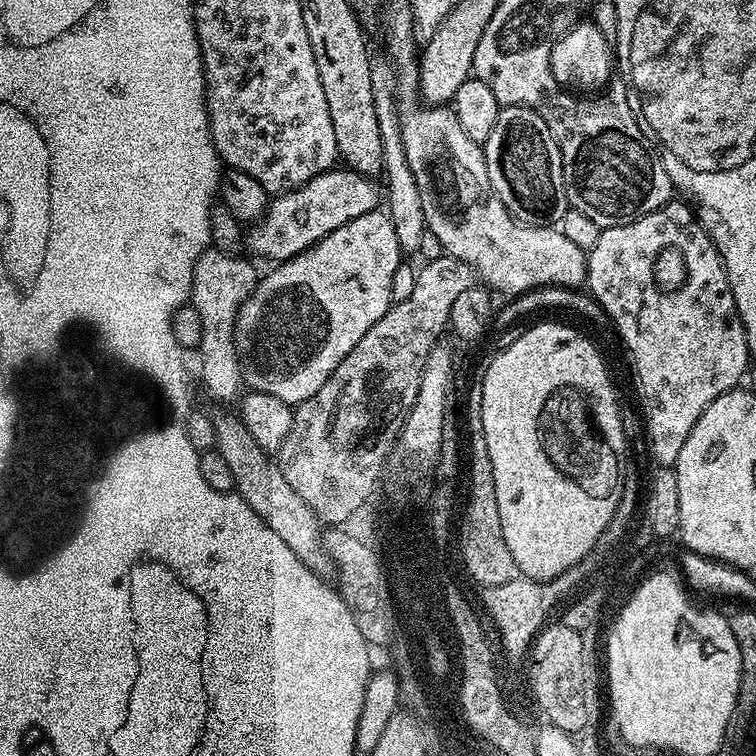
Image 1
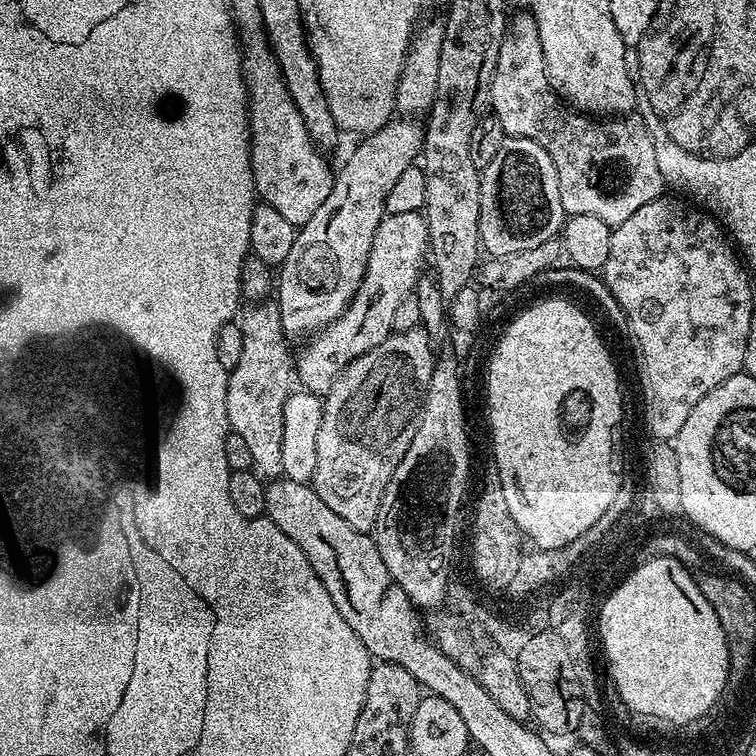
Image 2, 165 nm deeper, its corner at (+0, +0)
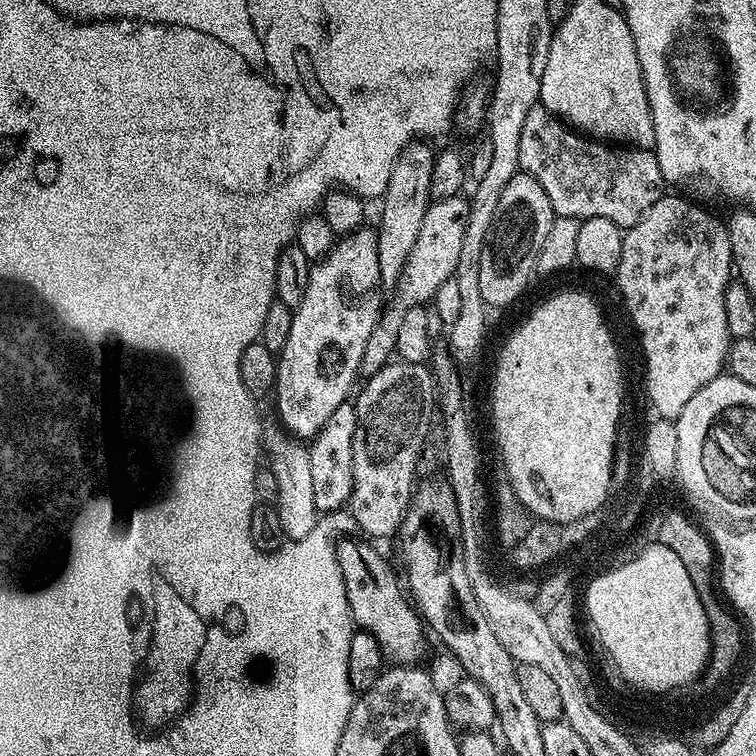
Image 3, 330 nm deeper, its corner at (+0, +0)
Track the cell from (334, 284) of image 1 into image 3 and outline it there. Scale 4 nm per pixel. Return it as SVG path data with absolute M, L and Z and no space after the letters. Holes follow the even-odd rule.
M463 195L436 198L429 203L414 246L408 252L398 279L403 284L437 284L453 279L458 254L461 251L463 230L467 224L469 201Z

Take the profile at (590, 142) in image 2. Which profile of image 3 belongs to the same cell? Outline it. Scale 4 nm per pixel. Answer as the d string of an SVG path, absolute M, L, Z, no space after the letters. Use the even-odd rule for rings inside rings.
M535 106L526 114L522 122L521 137L518 138L519 167L530 173L546 190L550 206L557 217L568 216L575 221L586 218L610 218L622 230L634 226L654 202L665 195L664 175L658 166L655 151L631 146L613 146L608 142L593 140L565 124L558 116L542 106Z

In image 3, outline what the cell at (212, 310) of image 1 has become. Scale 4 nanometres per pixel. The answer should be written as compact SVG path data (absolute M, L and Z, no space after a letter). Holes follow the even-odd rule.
M275 427L263 429L262 452L266 460L268 456L266 468L272 472L277 483L274 504L280 531L288 540L307 540L318 528L318 505L314 498L314 478L310 478L309 449L283 427Z

